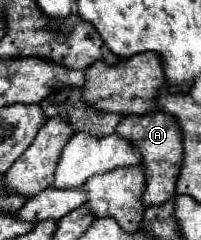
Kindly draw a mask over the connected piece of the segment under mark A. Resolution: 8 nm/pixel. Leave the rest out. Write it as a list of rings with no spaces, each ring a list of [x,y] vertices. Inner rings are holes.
[[[158,112],[156,114],[130,114],[126,116],[118,128],[116,134],[130,140],[140,152],[142,152],[142,166],[146,170],[146,192],[142,196],[146,206],[154,206],[154,204],[162,204],[168,198],[172,198],[176,194],[176,178],[180,174],[180,166],[182,166],[182,158],[184,158],[184,150],[182,150],[182,130],[176,122],[176,118],[170,118],[170,114]]]

